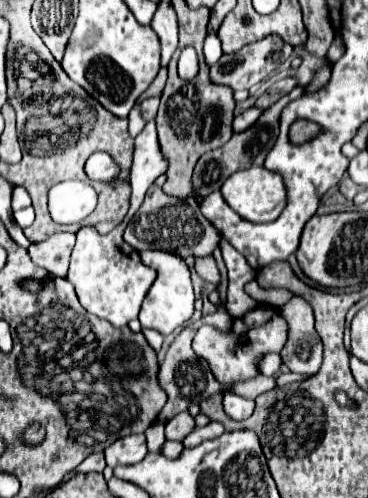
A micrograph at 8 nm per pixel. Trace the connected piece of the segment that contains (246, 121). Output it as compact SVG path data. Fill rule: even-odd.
M250 107L248 111L236 115L236 119L234 119L234 133L246 131L250 125L254 125L254 121L258 121L260 115L262 115L262 109L260 107Z

